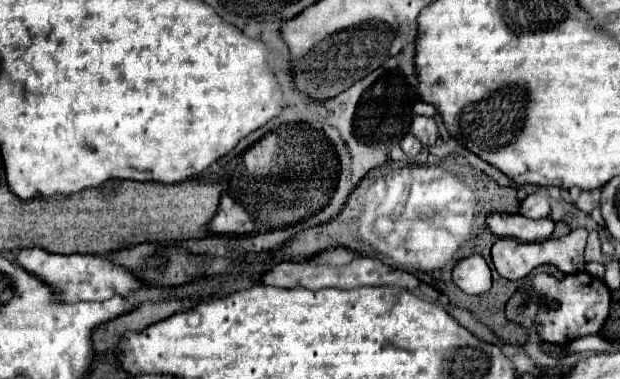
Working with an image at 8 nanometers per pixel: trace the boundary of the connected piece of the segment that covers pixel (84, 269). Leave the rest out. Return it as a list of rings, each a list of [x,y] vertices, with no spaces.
[[[34,247],[34,249],[20,249],[16,261],[30,273],[42,277],[42,281],[58,289],[62,301],[104,301],[114,295],[126,295],[130,289],[140,287],[138,279],[132,273],[128,273],[122,267],[118,269],[118,265],[112,265],[104,257],[96,255],[56,255]]]

